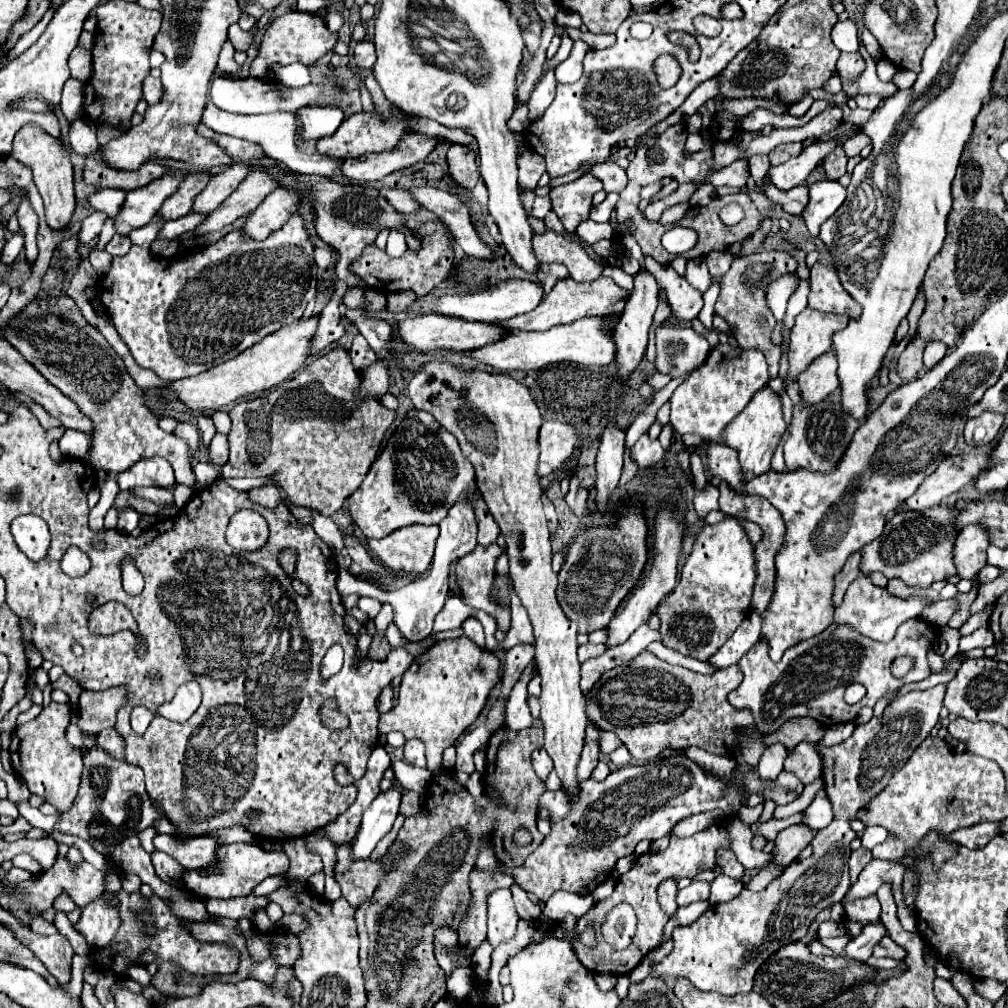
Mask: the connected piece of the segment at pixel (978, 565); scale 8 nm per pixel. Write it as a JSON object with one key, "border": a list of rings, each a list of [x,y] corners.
{"border":[[[978,523],[968,525],[958,533],[958,539],[954,543],[954,563],[956,575],[960,579],[970,579],[986,565],[988,545],[988,533]]]}

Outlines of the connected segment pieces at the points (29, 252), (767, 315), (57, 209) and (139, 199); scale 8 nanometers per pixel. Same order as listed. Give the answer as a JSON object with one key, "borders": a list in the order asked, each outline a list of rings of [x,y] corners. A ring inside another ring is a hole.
{"borders":[[[[24,199],[22,205],[18,207],[16,211],[16,217],[18,217],[18,223],[20,223],[20,229],[24,233],[24,249],[26,249],[26,257],[32,265],[38,255],[38,247],[36,247],[36,231],[38,231],[38,215],[32,211],[30,207],[30,201]]],[[[756,251],[746,257],[736,257],[730,271],[722,275],[720,279],[712,277],[712,283],[720,283],[720,295],[716,301],[716,315],[724,317],[728,323],[732,323],[734,337],[740,347],[756,347],[758,351],[764,351],[764,357],[768,361],[768,371],[770,379],[778,377],[778,357],[780,357],[780,347],[776,347],[770,341],[770,333],[776,325],[772,311],[766,305],[766,285],[772,279],[778,279],[784,273],[796,271],[796,261],[790,257],[788,251]]],[[[34,125],[22,127],[14,139],[12,157],[32,169],[34,183],[44,201],[44,213],[46,213],[48,227],[54,231],[68,229],[72,213],[74,213],[74,183],[72,183],[72,163],[64,149],[64,143],[52,139],[48,133],[44,133],[42,129]]],[[[176,171],[176,173],[170,173],[162,179],[152,181],[146,187],[128,191],[128,197],[126,197],[124,205],[120,207],[118,215],[112,217],[116,233],[118,235],[130,235],[130,231],[148,225],[150,219],[154,217],[154,213],[164,203],[164,199],[178,189],[178,185],[184,177],[186,177],[184,173]]]]}

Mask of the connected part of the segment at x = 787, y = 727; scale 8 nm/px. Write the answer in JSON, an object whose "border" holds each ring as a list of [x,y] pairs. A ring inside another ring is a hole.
{"border":[[[798,717],[798,719],[788,719],[776,733],[766,735],[764,743],[766,745],[782,743],[788,751],[792,751],[792,747],[796,747],[802,741],[818,743],[822,737],[824,737],[824,727],[820,723],[816,723],[816,719]]]}

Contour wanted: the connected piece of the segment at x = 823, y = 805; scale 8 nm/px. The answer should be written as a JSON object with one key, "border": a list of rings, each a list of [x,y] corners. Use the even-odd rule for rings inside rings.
{"border":[[[820,789],[818,795],[814,797],[812,805],[804,811],[804,815],[808,817],[808,825],[814,829],[814,831],[820,831],[824,827],[828,827],[828,823],[832,823],[834,815],[832,815],[832,805],[830,805],[830,799],[826,797],[826,793]]]}

